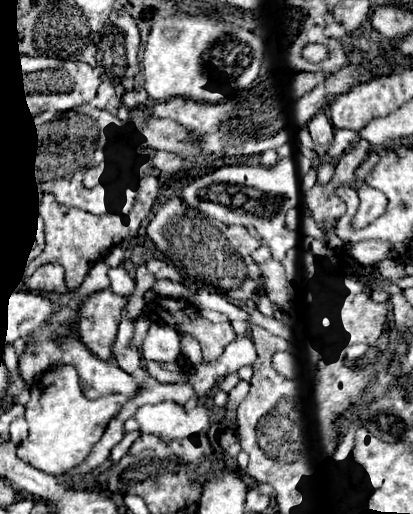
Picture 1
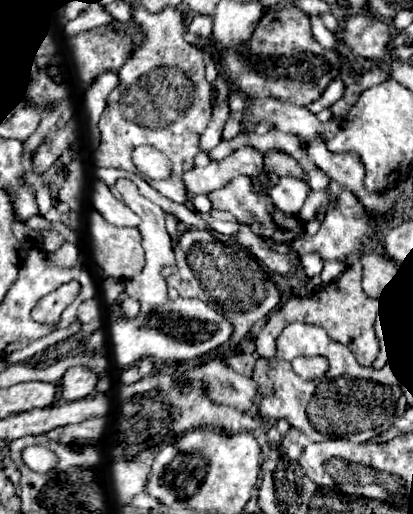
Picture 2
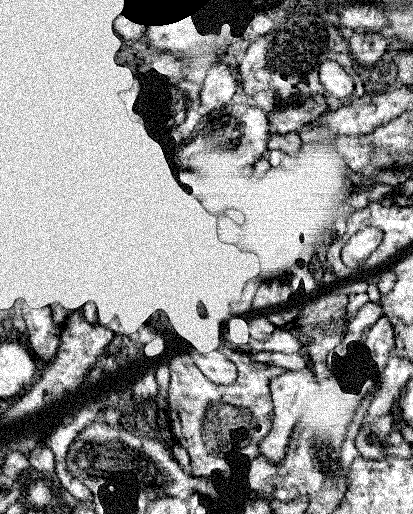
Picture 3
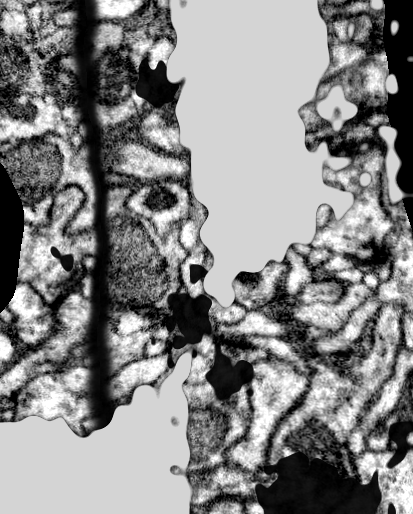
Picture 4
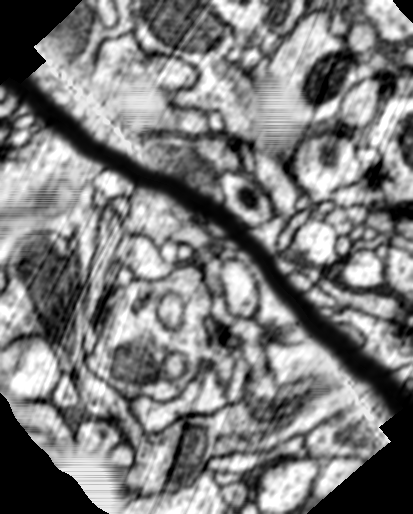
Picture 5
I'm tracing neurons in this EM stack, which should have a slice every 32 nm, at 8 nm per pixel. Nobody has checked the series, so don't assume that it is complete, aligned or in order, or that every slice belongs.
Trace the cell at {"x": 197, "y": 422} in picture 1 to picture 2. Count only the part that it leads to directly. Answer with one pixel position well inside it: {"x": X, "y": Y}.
{"x": 298, "y": 120}

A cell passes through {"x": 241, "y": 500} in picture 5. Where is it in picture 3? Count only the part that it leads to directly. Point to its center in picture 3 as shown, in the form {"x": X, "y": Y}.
{"x": 396, "y": 447}

